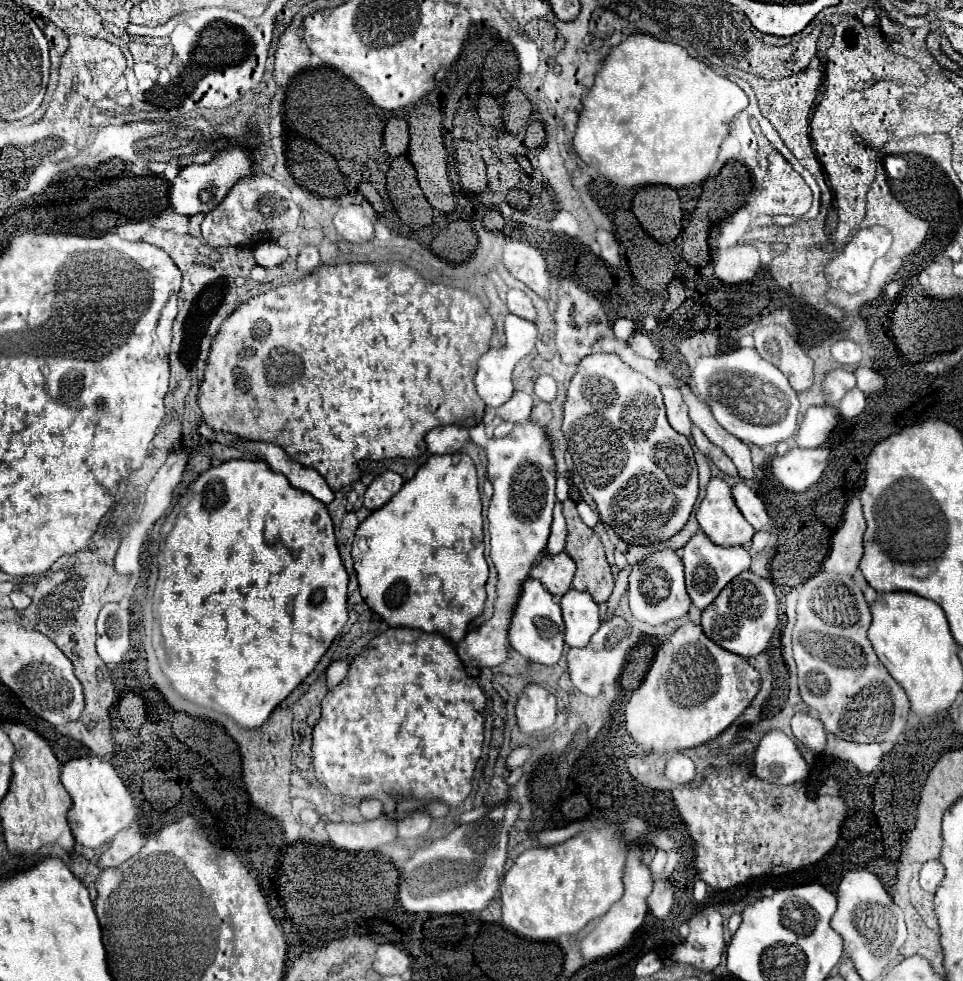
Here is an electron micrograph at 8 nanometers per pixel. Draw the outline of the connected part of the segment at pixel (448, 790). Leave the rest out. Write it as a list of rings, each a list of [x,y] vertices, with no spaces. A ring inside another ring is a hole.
[[[388,628],[384,634],[378,634],[374,640],[370,640],[368,648],[364,654],[356,656],[354,662],[350,664],[348,676],[334,686],[332,690],[326,692],[320,708],[322,716],[318,724],[312,730],[312,764],[314,764],[314,776],[316,780],[334,796],[342,796],[348,800],[380,800],[384,804],[384,816],[388,820],[402,820],[404,816],[412,812],[424,812],[430,802],[444,802],[448,808],[458,808],[472,792],[472,778],[476,764],[482,756],[482,742],[484,742],[484,708],[486,708],[486,694],[480,688],[478,680],[470,674],[466,674],[456,648],[448,638],[444,638],[438,632],[422,632],[422,630],[412,630],[412,628]]]

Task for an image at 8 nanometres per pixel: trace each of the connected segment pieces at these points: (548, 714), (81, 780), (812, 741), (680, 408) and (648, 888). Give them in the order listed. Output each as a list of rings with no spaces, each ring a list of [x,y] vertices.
[[[528,686],[516,704],[518,726],[524,734],[552,728],[556,712],[556,696],[544,686]]]
[[[96,756],[70,760],[64,764],[60,772],[60,780],[74,800],[74,806],[68,812],[68,822],[70,822],[74,840],[86,848],[100,848],[112,842],[112,838],[120,830],[130,828],[130,824],[138,816],[138,806],[134,798],[130,796],[128,788],[116,774],[112,764],[106,760],[100,760]]]
[[[810,712],[794,714],[792,732],[804,746],[808,746],[814,752],[820,752],[826,744],[826,730],[824,730],[822,722],[816,716],[812,716]]]
[[[662,386],[662,396],[664,396],[664,406],[666,406],[666,416],[668,416],[668,422],[670,426],[684,434],[684,436],[690,436],[690,418],[688,418],[688,406],[684,404],[680,392],[672,386]]]
[[[638,854],[636,860],[626,860],[624,896],[600,918],[598,926],[582,940],[582,946],[580,946],[582,956],[592,962],[592,960],[606,958],[606,956],[612,956],[612,954],[624,950],[632,942],[636,930],[642,926],[642,922],[648,914],[648,902],[646,900],[648,900],[650,892],[652,892],[652,876],[650,876],[648,866],[642,860],[642,854]]]

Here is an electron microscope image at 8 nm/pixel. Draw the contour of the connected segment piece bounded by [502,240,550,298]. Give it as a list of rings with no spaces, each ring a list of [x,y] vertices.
[[[508,240],[502,258],[512,276],[522,280],[526,286],[530,286],[540,296],[548,298],[550,276],[546,270],[546,260],[536,248],[520,240]]]

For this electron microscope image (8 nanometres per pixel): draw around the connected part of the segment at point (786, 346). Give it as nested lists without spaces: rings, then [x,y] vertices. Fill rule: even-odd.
[[[758,326],[752,336],[758,354],[782,370],[796,392],[804,392],[812,386],[812,358],[804,354],[800,344],[788,334],[784,326]]]

